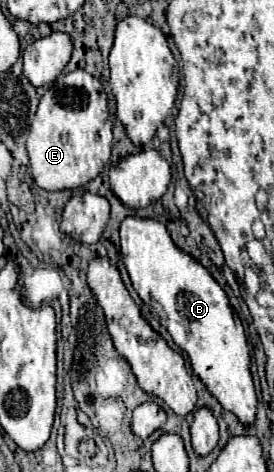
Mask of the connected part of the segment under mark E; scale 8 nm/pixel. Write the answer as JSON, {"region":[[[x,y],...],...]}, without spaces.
{"region":[[[84,70],[58,76],[40,98],[26,148],[32,178],[44,190],[74,190],[94,180],[112,154],[112,124],[104,86]]]}

